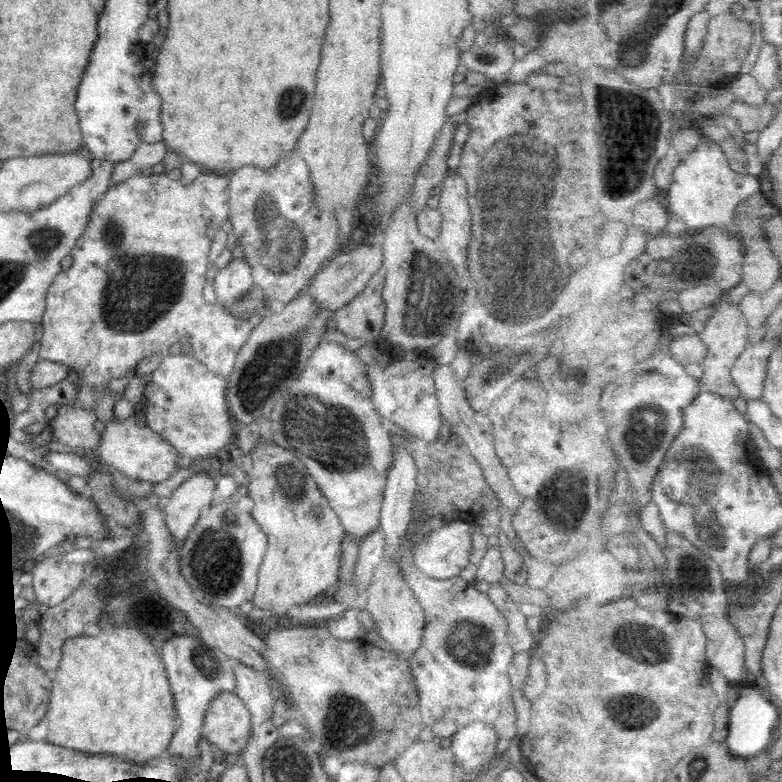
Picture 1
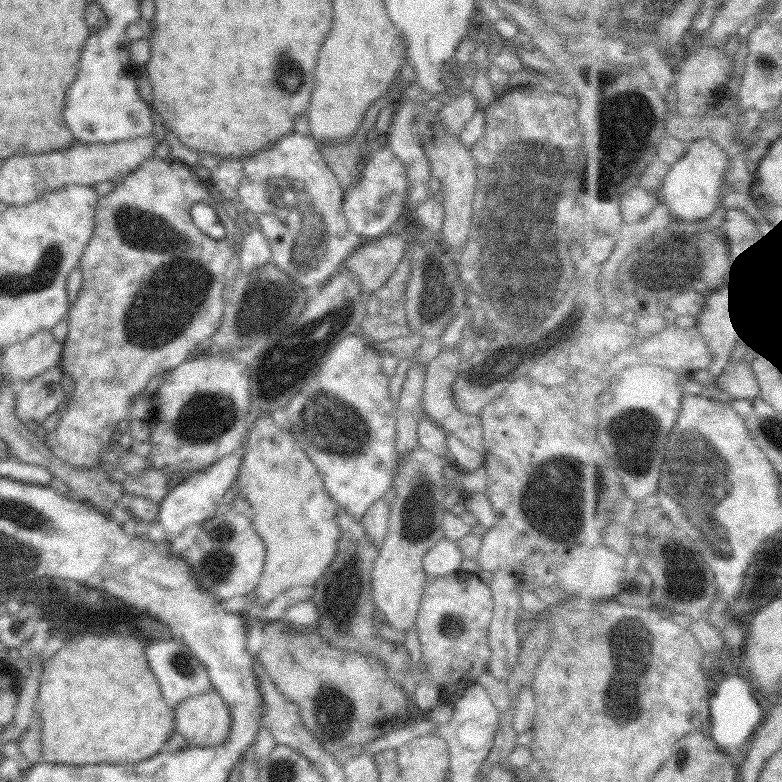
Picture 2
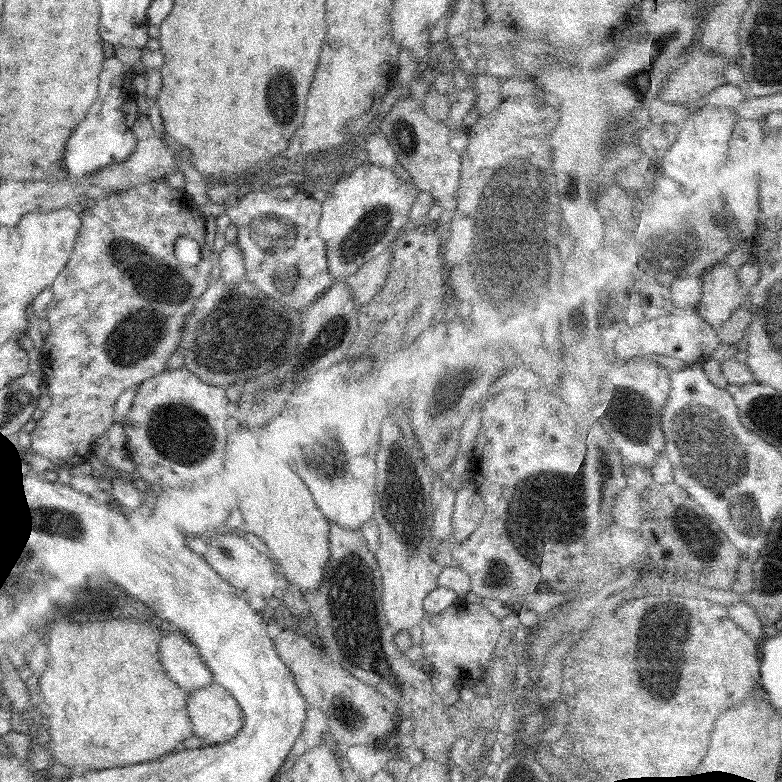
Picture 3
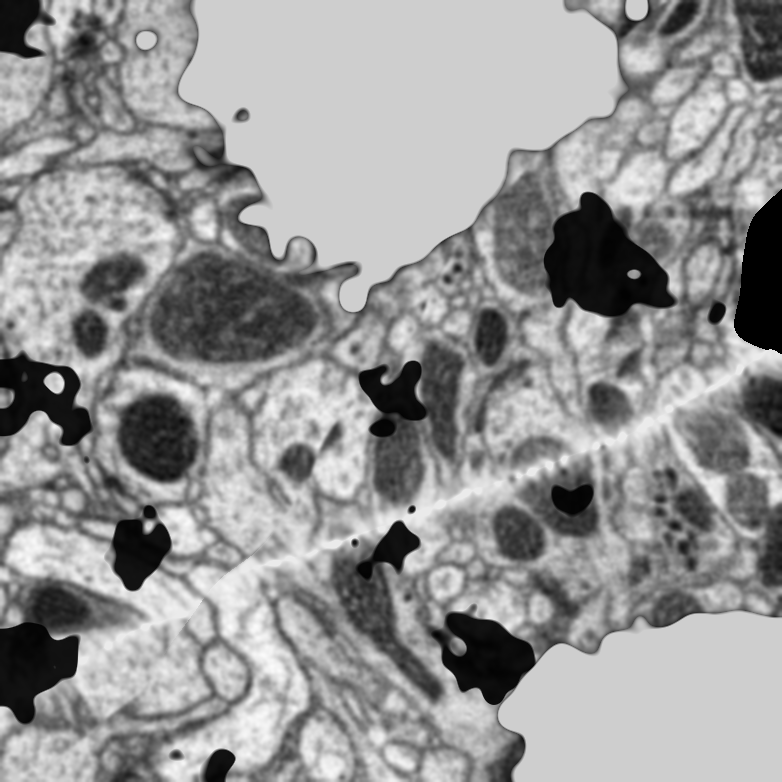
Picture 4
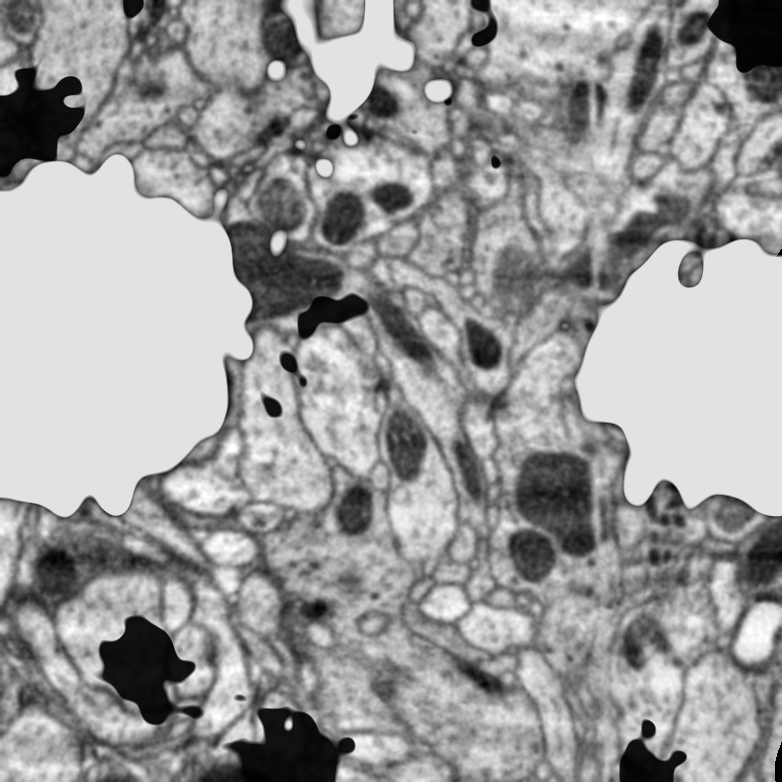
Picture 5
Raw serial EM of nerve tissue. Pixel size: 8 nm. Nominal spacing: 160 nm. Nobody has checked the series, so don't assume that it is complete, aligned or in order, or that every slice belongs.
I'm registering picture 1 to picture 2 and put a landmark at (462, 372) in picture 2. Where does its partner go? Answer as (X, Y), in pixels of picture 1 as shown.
(460, 372)

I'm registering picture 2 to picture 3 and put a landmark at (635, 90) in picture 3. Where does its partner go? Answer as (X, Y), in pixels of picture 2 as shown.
(638, 78)

